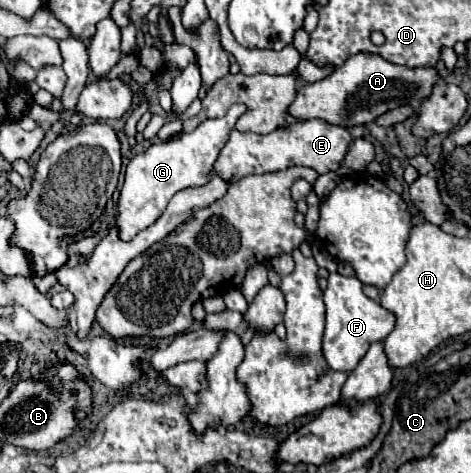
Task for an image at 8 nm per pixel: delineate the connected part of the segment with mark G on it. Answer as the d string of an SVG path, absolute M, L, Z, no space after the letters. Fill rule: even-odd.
M237 103L227 111L227 115L223 115L219 119L207 119L191 133L179 133L167 141L151 143L147 149L137 153L127 165L125 181L123 181L117 205L113 209L113 215L101 223L97 233L89 235L89 237L81 237L65 247L67 265L69 267L85 265L89 261L95 245L109 233L109 229L117 227L119 237L123 241L131 241L139 231L147 229L149 225L153 225L159 219L159 215L165 211L169 199L177 191L187 189L187 187L203 187L213 175L213 165L215 165L221 149L225 147L225 141L229 139L229 131L235 127L237 119L245 113L247 113L247 107Z

